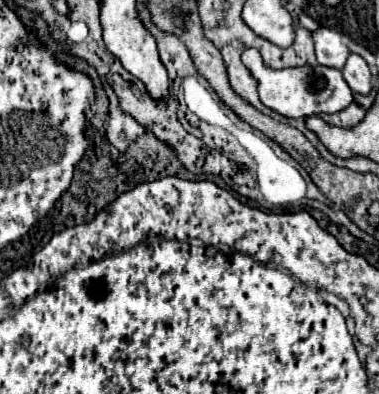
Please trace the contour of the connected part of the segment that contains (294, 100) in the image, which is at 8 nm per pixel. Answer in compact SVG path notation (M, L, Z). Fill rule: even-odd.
M247 48L243 52L243 64L255 74L259 80L259 96L261 102L287 116L287 118L307 118L315 114L333 114L343 108L347 108L353 102L353 92L347 86L347 82L341 76L341 70L331 70L327 66L301 66L301 68L291 68L291 70L271 70L263 66L261 54L255 48Z

